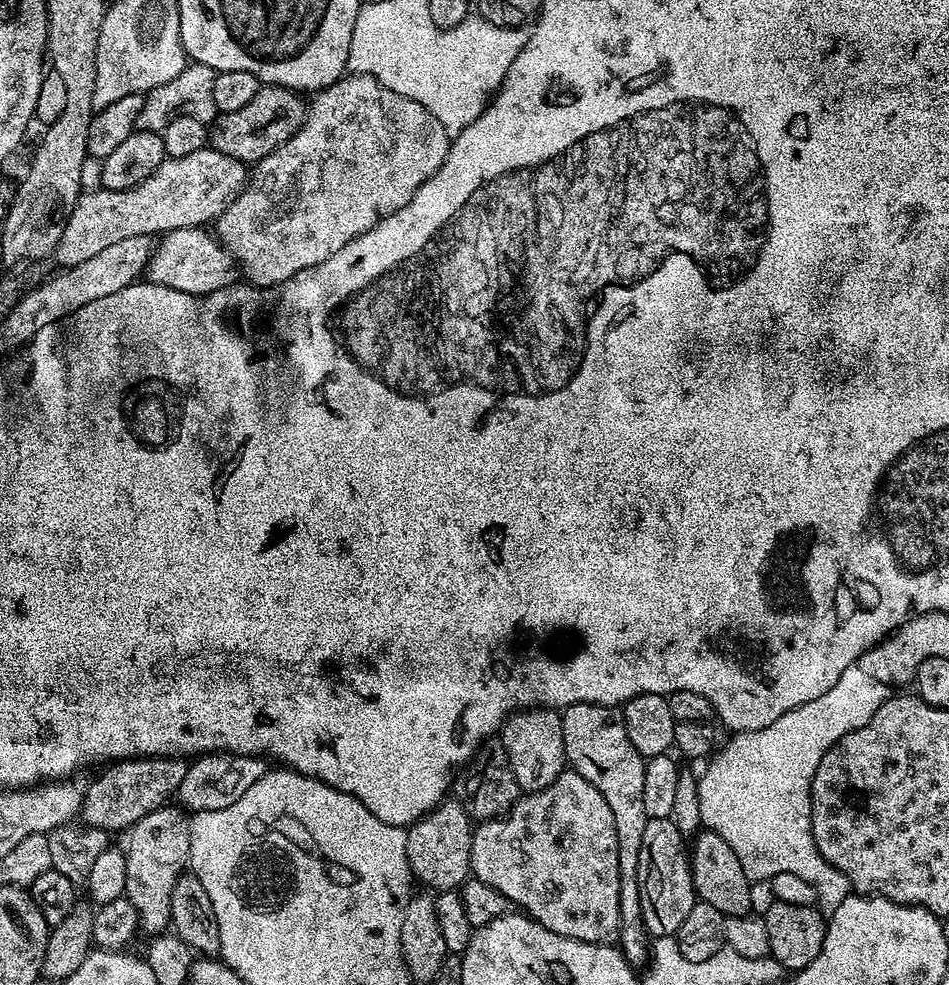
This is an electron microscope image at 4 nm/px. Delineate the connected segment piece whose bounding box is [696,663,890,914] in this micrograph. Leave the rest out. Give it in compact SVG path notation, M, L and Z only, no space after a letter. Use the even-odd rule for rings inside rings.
M859 663L842 670L842 678L826 690L826 694L814 698L814 702L806 702L778 718L778 722L770 722L768 728L762 730L744 730L728 745L721 747L707 761L708 769L698 776L698 806L700 807L700 823L707 831L722 834L726 843L738 854L742 862L742 870L753 882L771 881L774 874L798 874L805 882L814 886L818 904L825 913L832 913L848 896L853 895L852 884L818 850L812 833L812 783L818 770L818 762L847 732L858 730L878 714L878 706L888 701L889 685L878 682L878 678L870 678Z

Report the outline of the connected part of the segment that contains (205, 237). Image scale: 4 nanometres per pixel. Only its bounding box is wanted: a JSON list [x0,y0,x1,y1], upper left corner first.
[146,227,238,296]

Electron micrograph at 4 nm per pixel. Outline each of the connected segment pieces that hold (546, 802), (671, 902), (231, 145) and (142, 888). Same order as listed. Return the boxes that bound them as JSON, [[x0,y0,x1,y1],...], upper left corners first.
[[470,770,620,946],[638,818,698,937],[212,85,305,164],[124,806,190,933]]

